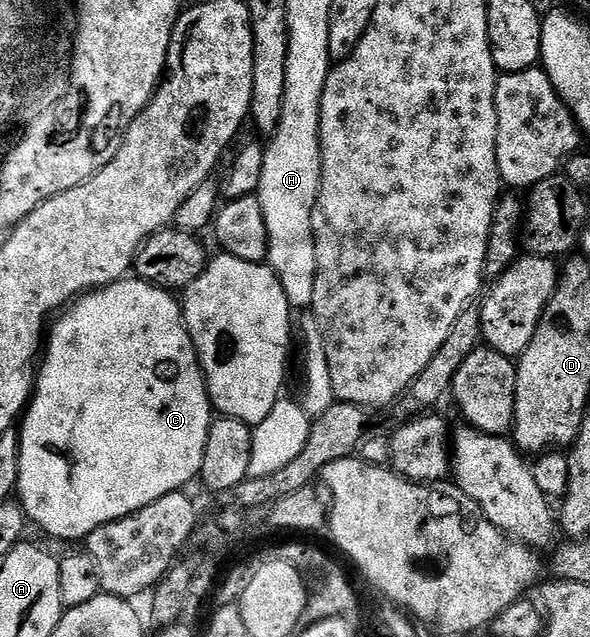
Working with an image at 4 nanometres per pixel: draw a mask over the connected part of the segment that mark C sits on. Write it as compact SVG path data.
M139 278L116 280L104 288L94 288L91 292L76 297L51 321L46 332L46 343L42 348L42 363L34 379L32 399L28 401L22 416L24 425L18 428L20 437L20 473L16 482L18 503L24 508L33 525L37 524L48 536L56 540L83 541L98 526L114 522L150 506L158 498L171 492L187 489L188 483L200 475L203 452L206 450L208 434L214 419L212 400L208 397L208 387L200 359L194 350L194 342L184 324L184 309L171 291Z

